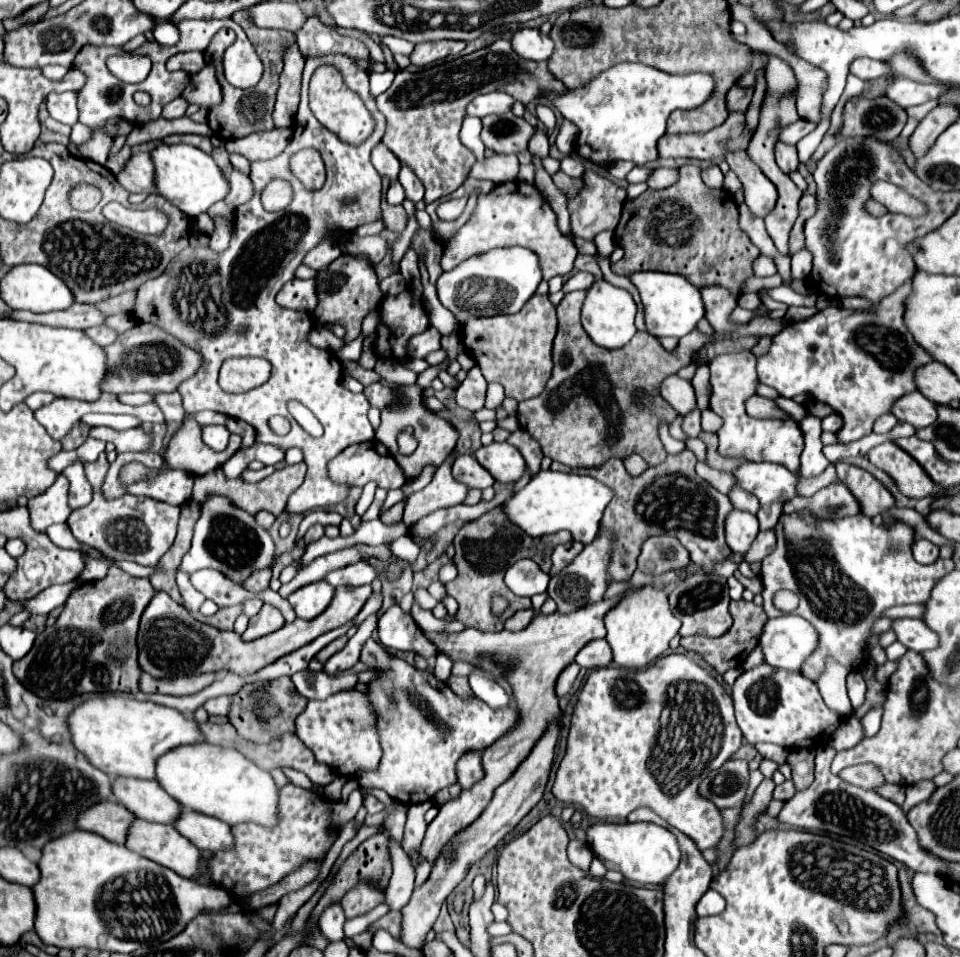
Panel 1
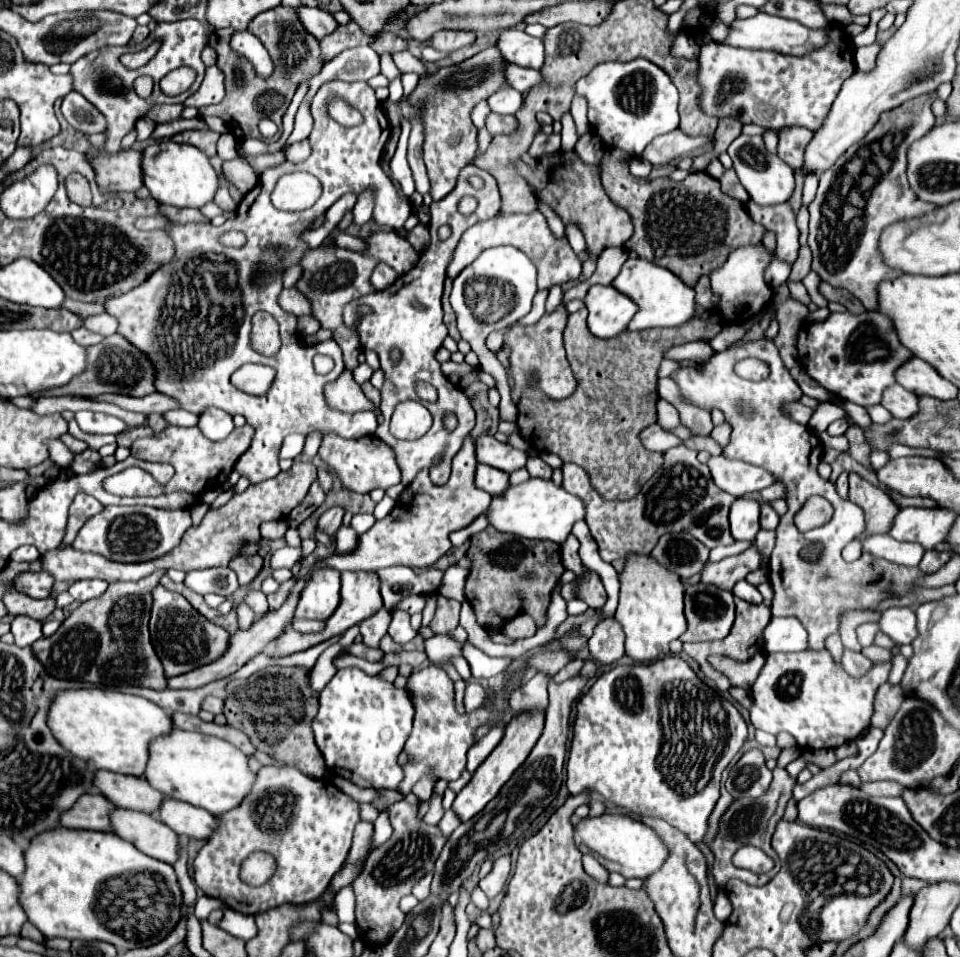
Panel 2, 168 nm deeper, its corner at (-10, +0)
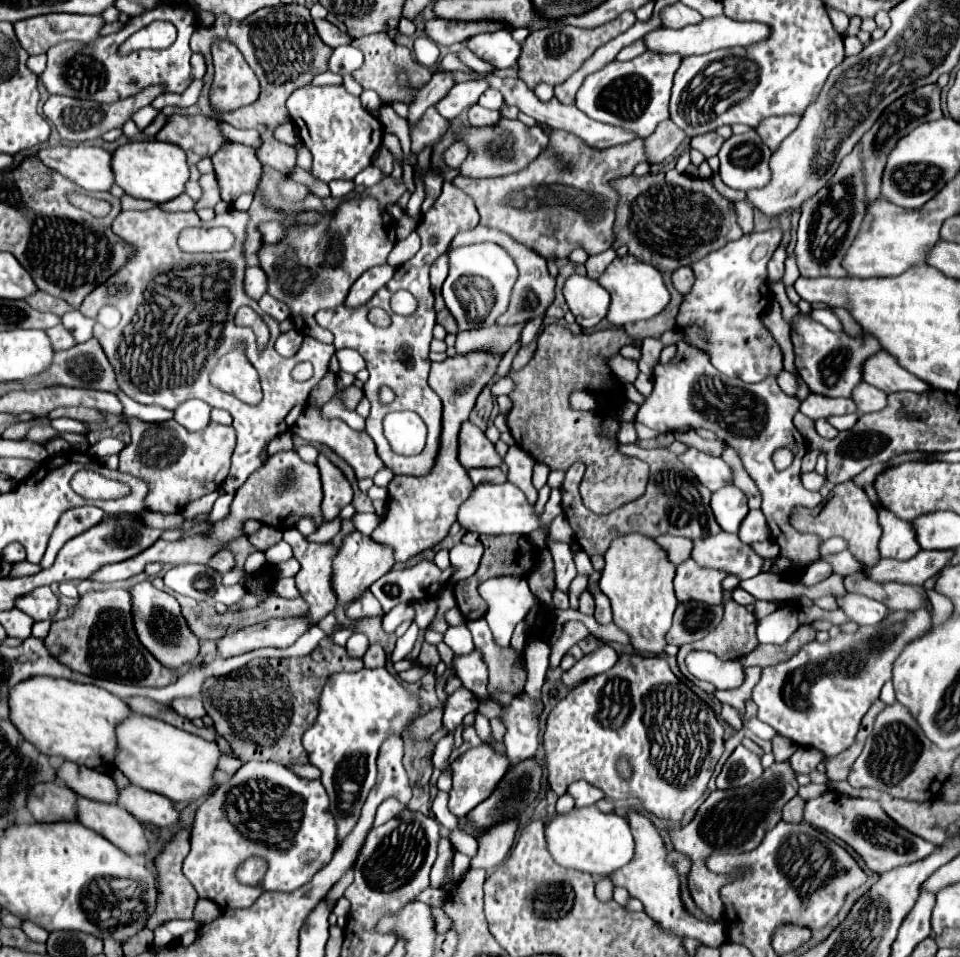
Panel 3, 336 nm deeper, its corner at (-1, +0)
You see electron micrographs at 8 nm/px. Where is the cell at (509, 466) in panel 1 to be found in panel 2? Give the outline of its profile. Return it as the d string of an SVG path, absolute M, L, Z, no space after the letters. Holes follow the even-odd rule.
M480 435L476 439L476 459L478 459L478 463L490 465L490 467L506 471L506 473L512 473L512 471L524 467L528 461L524 451L518 451L506 443L500 443L490 435Z

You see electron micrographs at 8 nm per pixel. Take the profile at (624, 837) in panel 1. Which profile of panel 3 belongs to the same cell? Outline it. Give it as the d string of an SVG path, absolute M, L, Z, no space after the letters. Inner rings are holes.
M595 805L575 807L567 815L557 815L547 823L547 847L553 859L563 867L591 873L595 877L611 875L613 871L625 867L635 853L635 843L627 819L615 813L601 813Z

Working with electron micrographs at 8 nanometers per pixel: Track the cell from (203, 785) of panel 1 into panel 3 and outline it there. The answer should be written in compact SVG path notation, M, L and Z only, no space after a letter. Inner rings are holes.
M131 715L125 723L121 723L121 727L117 727L117 741L121 743L121 751L117 753L117 769L121 769L133 785L165 795L175 803L195 803L203 797L207 797L209 793L213 793L217 789L217 783L213 779L217 767L219 767L219 747L217 743L209 743L193 733L185 733L183 729L177 729L169 723L161 723L157 719L149 719L145 715Z

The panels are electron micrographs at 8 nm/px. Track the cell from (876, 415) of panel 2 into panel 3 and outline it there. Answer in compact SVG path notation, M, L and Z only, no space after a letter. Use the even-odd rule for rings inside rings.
M809 393L807 399L801 403L801 413L805 413L811 419L823 419L825 415L845 415L845 413L857 413L857 405L853 399L831 399L825 395Z

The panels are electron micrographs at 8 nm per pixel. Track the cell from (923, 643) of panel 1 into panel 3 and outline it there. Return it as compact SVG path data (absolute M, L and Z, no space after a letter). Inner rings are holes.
M845 593L843 597L837 597L837 601L841 611L845 611L849 619L859 625L877 625L891 613L881 601L869 599L859 593Z

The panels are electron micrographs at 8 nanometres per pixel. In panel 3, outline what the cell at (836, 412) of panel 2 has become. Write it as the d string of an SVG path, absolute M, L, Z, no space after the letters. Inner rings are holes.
M831 415L831 417L827 417L827 421L839 431L845 431L845 429L853 427L857 419L859 419L859 415Z

